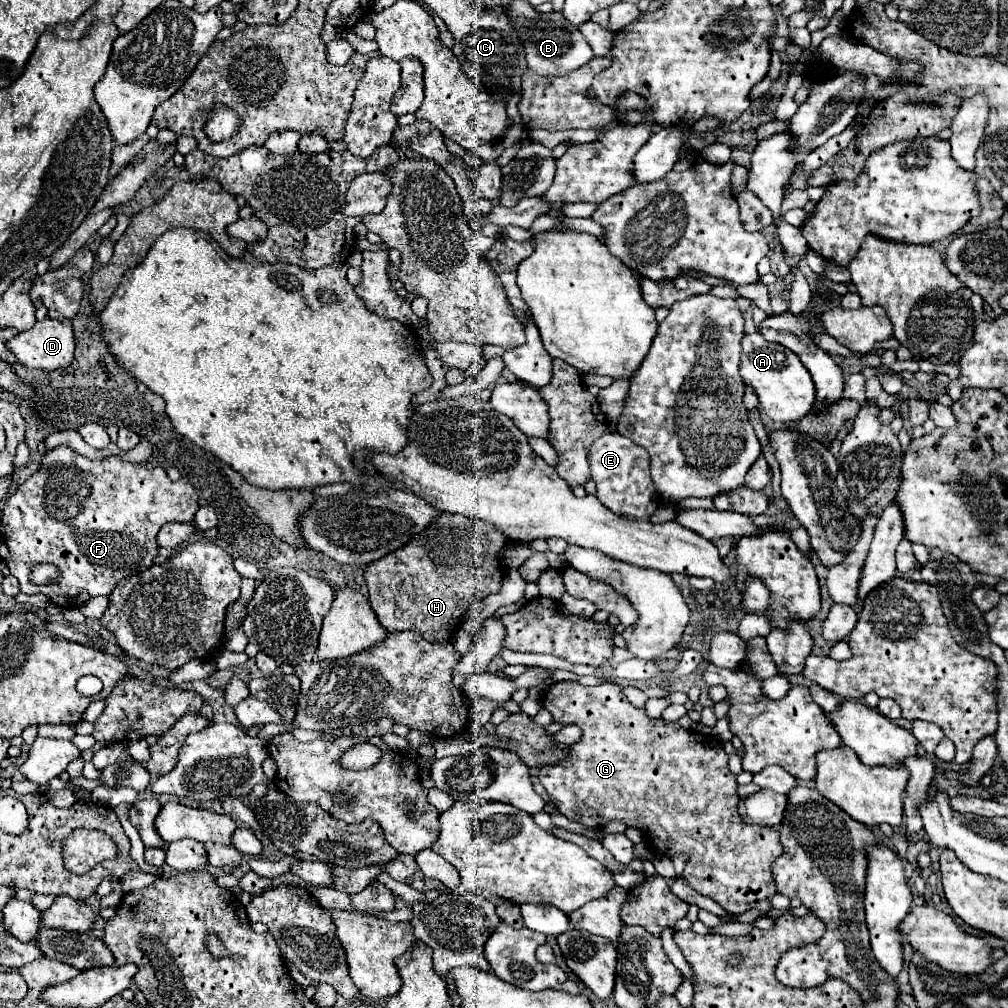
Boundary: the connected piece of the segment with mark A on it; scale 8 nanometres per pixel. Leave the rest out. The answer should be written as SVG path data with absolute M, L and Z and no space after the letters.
M760 332L748 334L742 338L742 354L740 354L740 376L744 386L750 386L754 394L758 396L760 408L768 416L768 420L782 424L804 418L810 408L814 406L814 382L810 372L804 368L804 364L798 360L792 350L768 342L762 338Z

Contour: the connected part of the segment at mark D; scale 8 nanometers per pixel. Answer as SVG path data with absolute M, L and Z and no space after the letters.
M46 318L6 342L16 360L30 368L58 370L74 358L74 336L70 320Z

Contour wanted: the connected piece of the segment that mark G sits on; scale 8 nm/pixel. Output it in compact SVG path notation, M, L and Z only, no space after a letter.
M554 682L544 692L542 708L552 714L552 722L576 724L582 728L582 740L570 748L568 756L556 764L544 766L538 774L540 784L546 788L550 802L560 814L586 828L602 828L610 822L638 828L650 838L648 848L670 860L676 854L688 854L684 880L698 894L718 902L728 914L738 916L748 910L768 914L772 910L770 898L778 892L772 876L772 862L782 854L780 832L766 826L748 826L740 820L736 810L740 802L736 794L736 776L728 770L728 756L720 740L684 730L678 722L648 718L644 710L626 702L622 688L614 682L600 686Z

